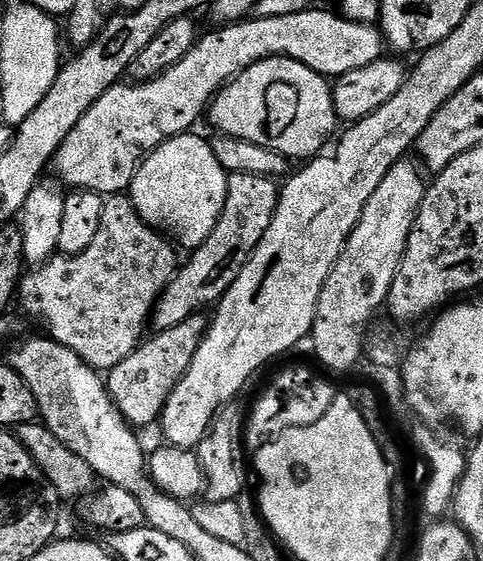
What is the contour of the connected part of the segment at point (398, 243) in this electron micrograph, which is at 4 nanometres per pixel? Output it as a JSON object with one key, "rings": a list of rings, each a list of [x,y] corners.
{"rings":[[[405,159],[390,167],[378,191],[370,195],[370,203],[366,203],[362,219],[354,227],[338,263],[334,263],[334,271],[330,271],[326,287],[322,287],[310,342],[317,359],[336,373],[354,368],[360,357],[362,361],[366,353],[366,338],[369,336],[368,324],[379,309],[381,312],[385,308],[394,275],[398,275],[398,267],[410,239],[412,224],[416,222],[422,207],[426,188],[425,170],[413,161]]]}

